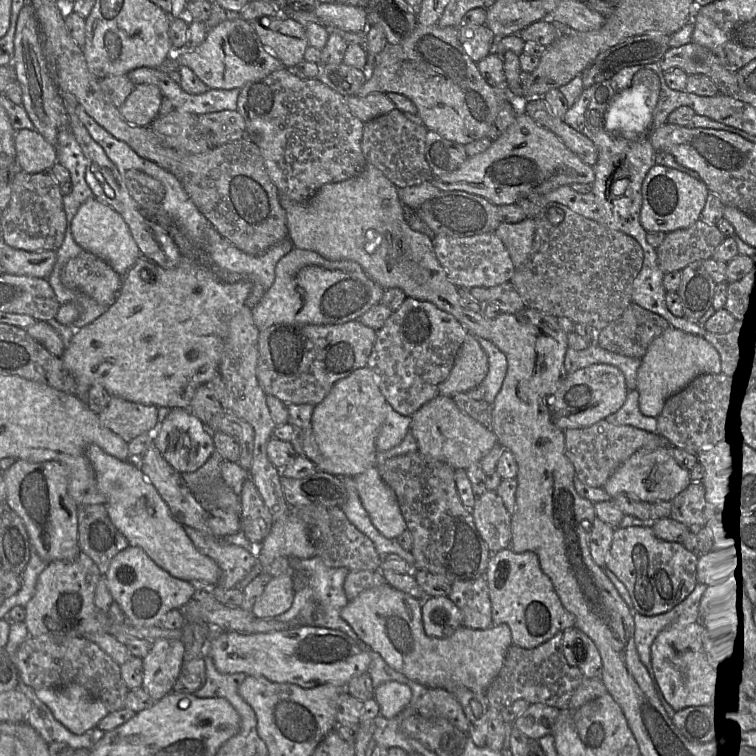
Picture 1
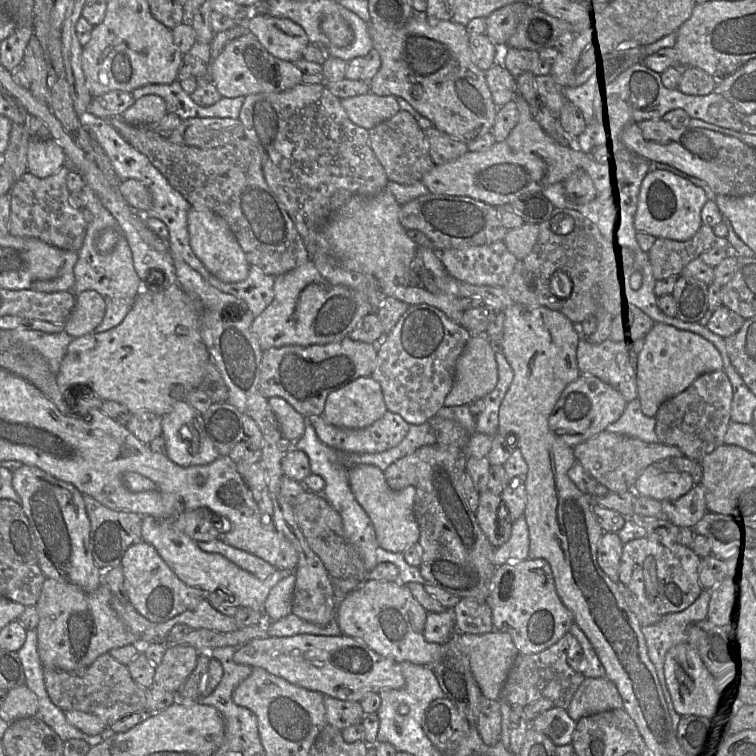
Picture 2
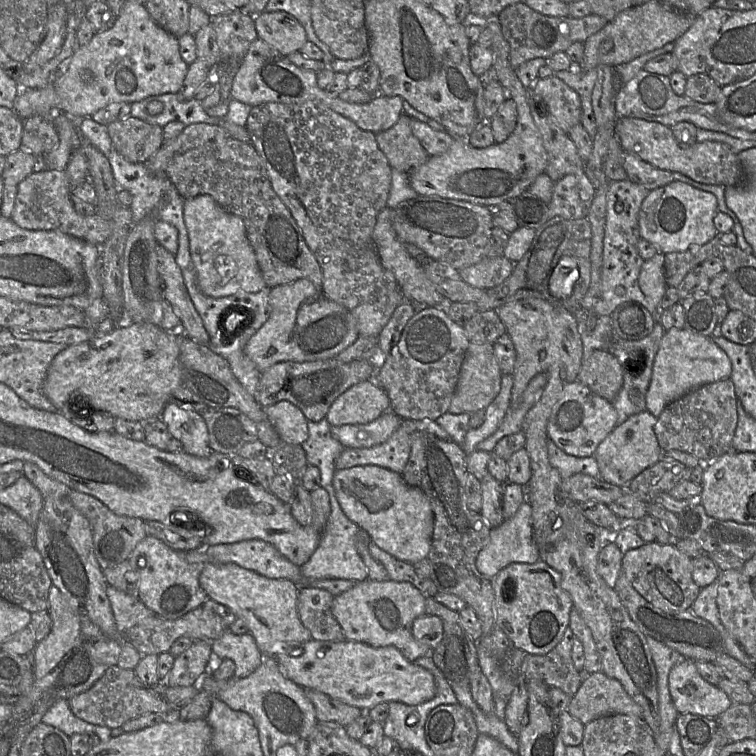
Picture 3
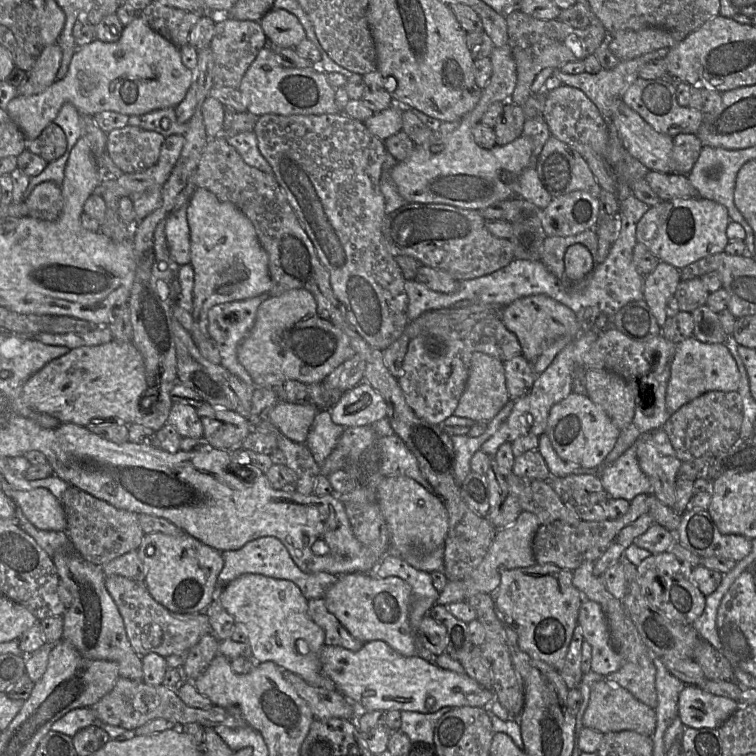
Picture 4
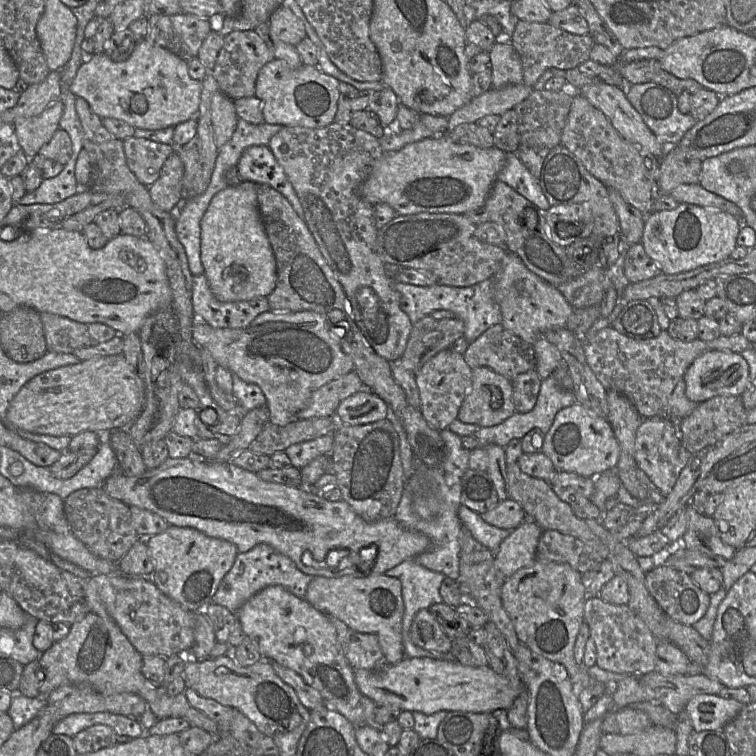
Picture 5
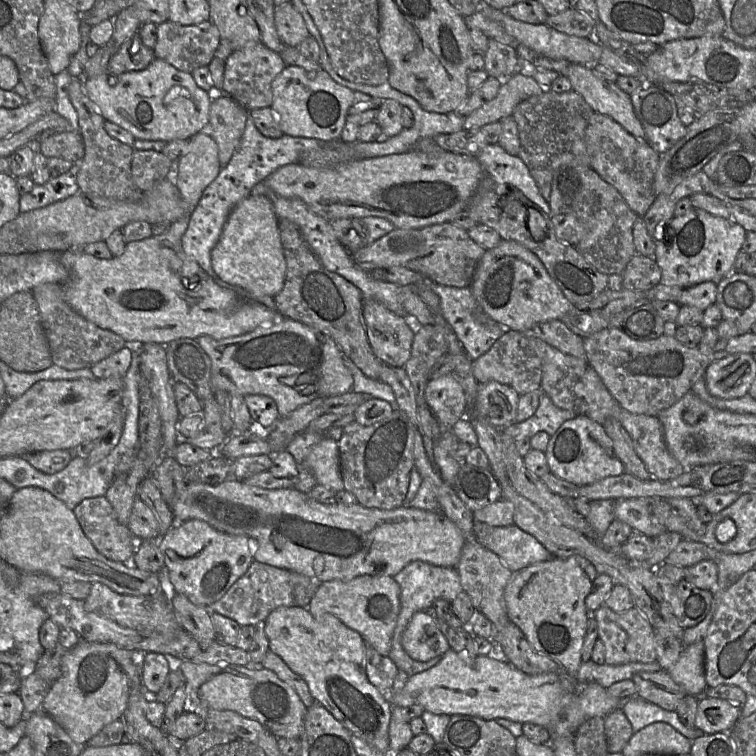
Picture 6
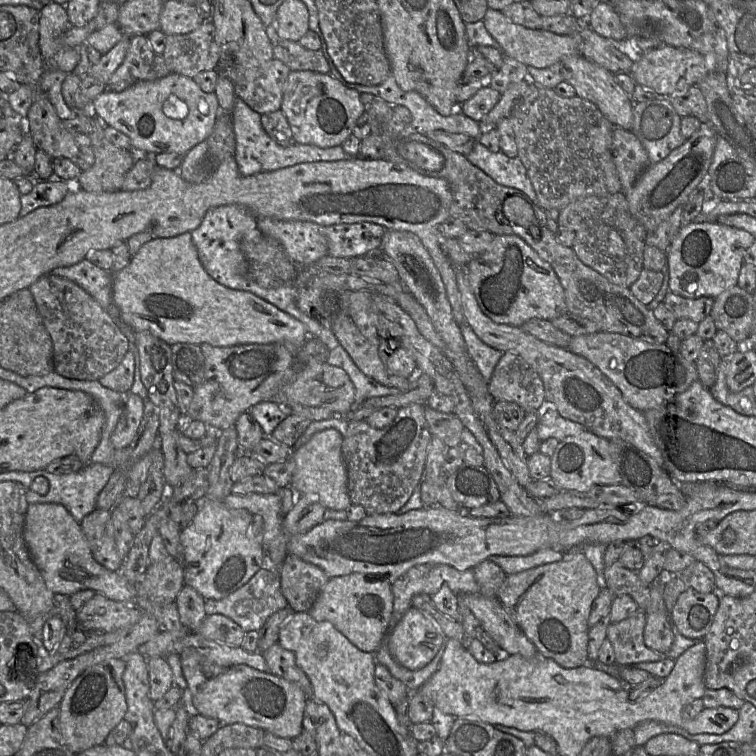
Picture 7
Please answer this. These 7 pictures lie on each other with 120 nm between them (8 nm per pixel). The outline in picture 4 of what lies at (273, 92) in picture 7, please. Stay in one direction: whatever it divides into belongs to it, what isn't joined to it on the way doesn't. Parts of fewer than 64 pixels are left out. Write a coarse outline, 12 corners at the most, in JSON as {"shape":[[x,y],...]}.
{"shape":[[226,17],[210,44],[214,85],[238,90],[266,44],[258,21]]}

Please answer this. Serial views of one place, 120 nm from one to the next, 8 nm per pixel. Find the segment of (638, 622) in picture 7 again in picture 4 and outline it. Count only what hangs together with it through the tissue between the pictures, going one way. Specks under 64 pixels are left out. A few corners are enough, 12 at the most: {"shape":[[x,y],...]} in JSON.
{"shape":[[583,598],[577,625],[592,648],[591,670],[617,671],[623,659],[611,644],[600,604]]}

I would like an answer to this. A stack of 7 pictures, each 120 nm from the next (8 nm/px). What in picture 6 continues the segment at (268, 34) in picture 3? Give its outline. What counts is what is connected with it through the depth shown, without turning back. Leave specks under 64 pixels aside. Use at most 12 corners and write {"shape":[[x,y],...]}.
{"shape":[[290,1],[276,6],[274,23],[286,46],[298,47],[310,35]]}

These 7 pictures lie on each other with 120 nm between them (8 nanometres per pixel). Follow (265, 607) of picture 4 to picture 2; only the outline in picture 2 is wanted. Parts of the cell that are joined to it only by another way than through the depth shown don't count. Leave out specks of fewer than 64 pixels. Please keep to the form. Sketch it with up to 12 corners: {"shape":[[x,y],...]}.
{"shape":[[142,516],[154,546],[185,584],[221,590],[264,614],[270,590],[291,570],[260,579],[201,550],[173,520]]}

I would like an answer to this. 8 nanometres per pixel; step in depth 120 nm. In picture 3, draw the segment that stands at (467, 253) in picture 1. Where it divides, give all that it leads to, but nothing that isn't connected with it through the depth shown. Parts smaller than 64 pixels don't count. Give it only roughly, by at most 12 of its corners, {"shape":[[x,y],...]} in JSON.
{"shape":[[503,255],[463,268],[468,285],[488,290],[511,275]]}

